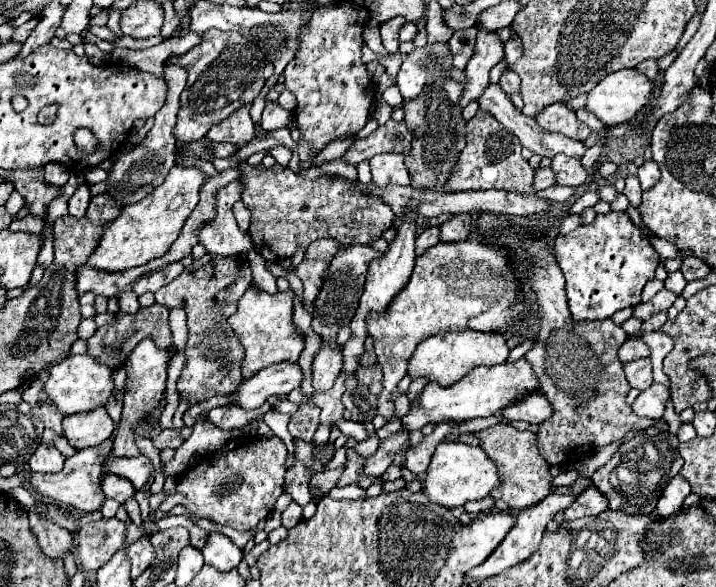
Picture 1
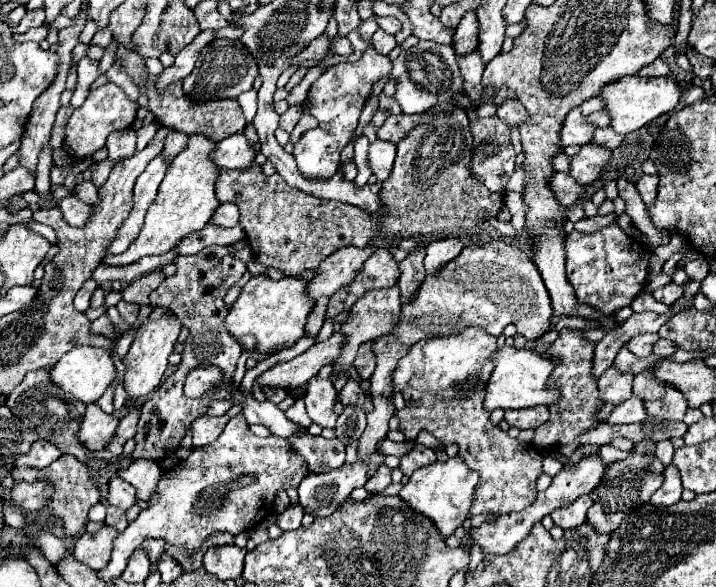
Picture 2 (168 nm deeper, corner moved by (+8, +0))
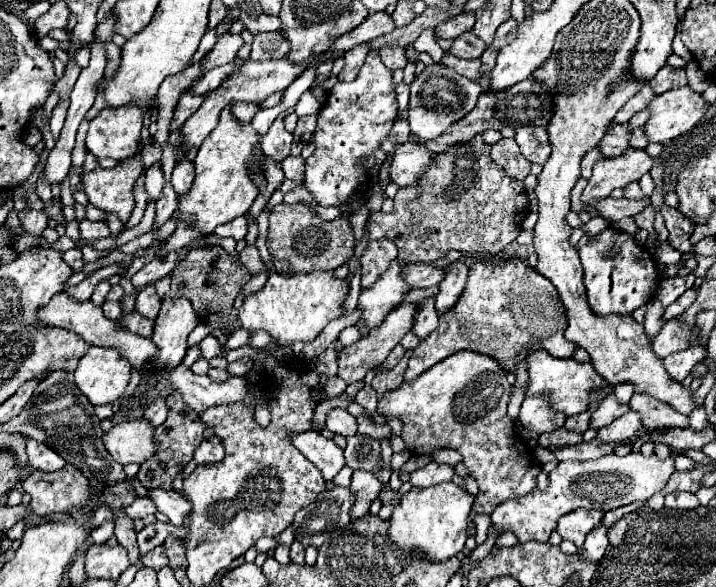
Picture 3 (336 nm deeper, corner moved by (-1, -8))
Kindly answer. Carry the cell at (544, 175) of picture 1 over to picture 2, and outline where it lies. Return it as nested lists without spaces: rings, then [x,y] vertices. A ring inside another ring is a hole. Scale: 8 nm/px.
[[[555,172],[553,180],[551,180],[553,192],[557,196],[557,200],[561,200],[563,206],[573,206],[583,194],[585,194],[585,186],[577,184],[571,176],[563,174],[563,172]]]

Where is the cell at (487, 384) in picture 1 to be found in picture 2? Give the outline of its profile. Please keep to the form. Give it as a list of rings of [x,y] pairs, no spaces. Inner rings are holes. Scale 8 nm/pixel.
[[[503,346],[495,352],[495,370],[487,384],[487,398],[485,398],[485,410],[493,412],[495,408],[531,408],[531,406],[551,406],[559,400],[559,390],[549,388],[549,376],[559,360],[541,356],[527,348],[513,348]]]

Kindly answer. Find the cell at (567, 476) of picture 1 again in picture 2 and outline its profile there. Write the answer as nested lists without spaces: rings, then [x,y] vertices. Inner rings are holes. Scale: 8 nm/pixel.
[[[607,444],[605,446],[601,446],[599,456],[606,464],[609,464],[615,460],[623,460],[631,453],[632,451],[622,451],[615,449],[611,444]]]

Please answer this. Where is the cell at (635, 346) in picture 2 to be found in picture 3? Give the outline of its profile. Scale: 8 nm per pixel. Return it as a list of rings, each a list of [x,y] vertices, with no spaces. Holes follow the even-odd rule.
[[[672,318],[664,324],[660,334],[652,340],[652,350],[654,350],[656,356],[666,358],[668,354],[686,350],[690,346],[692,336],[694,334],[690,332],[690,328],[684,328],[676,318]]]

